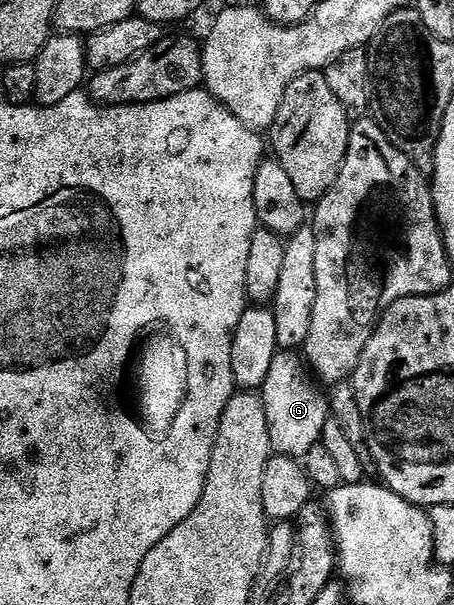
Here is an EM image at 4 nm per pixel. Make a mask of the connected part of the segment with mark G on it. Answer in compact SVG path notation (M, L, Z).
M276 352L274 363L270 363L270 371L266 375L262 396L270 443L279 456L303 459L310 447L321 444L324 428L330 420L330 410L328 397L320 394L315 384L317 382L310 376L305 358L299 352Z

